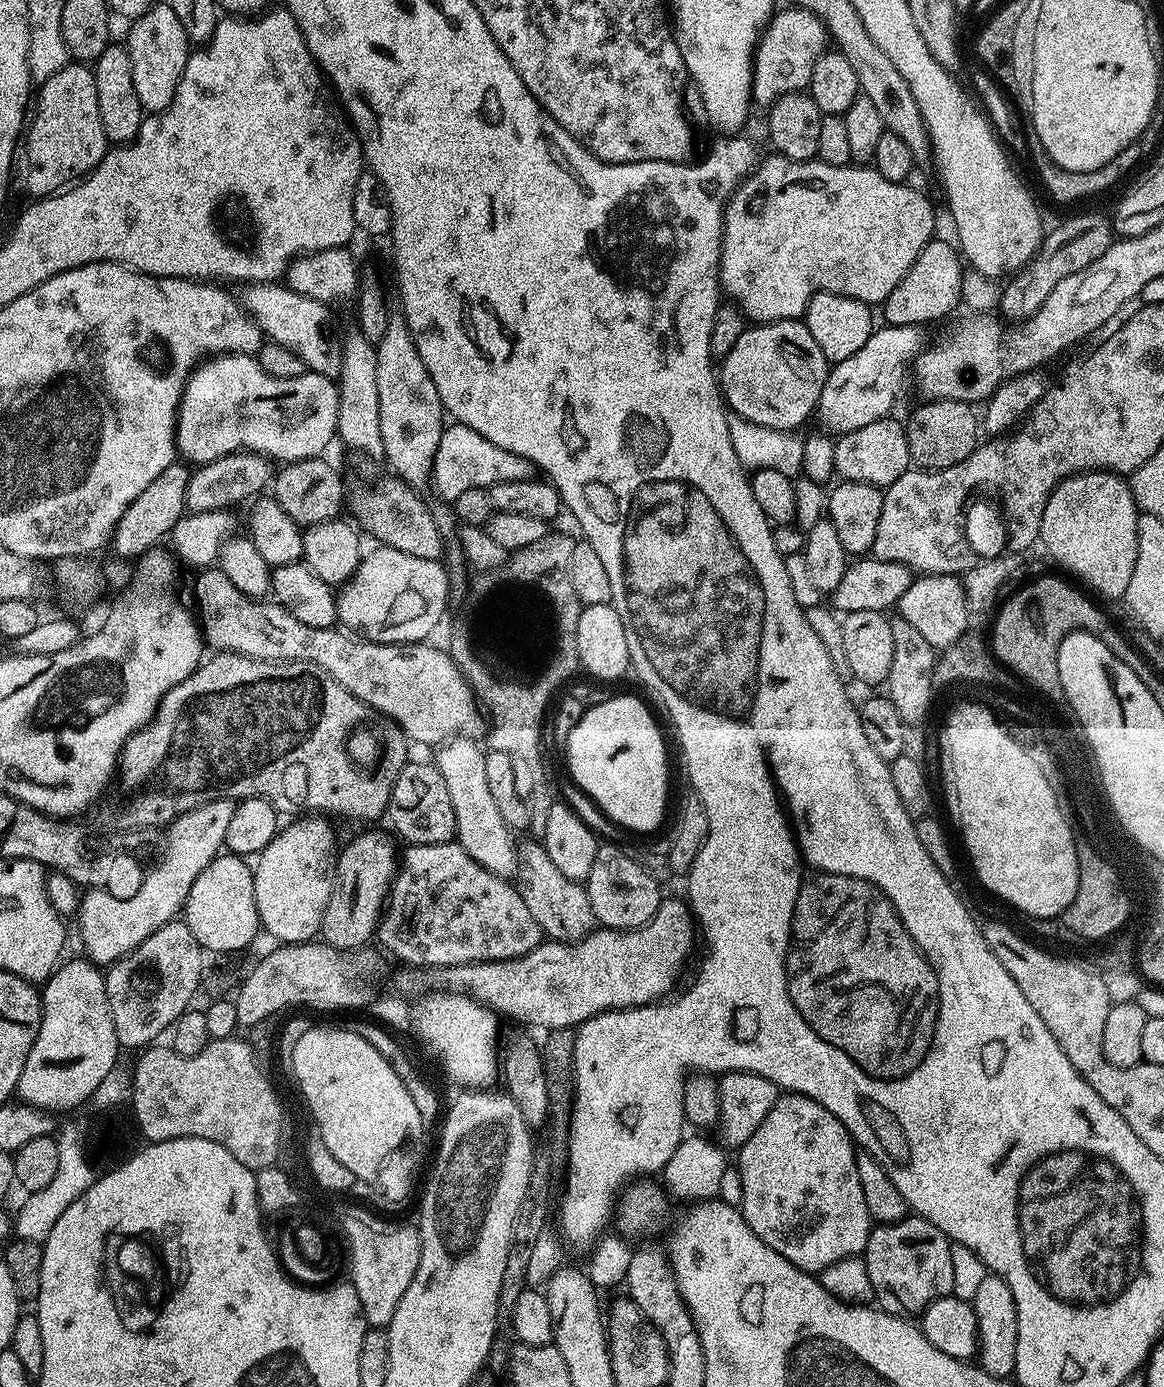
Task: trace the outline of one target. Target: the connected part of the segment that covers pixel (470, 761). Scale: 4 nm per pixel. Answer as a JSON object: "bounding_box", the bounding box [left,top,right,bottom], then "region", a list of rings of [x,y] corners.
{"bounding_box":[434,736,518,878],"region":[[[454,736],[439,749],[434,757],[436,769],[446,781],[446,790],[450,794],[450,803],[454,806],[456,823],[455,843],[461,844],[486,870],[503,878],[515,873],[518,859],[518,844],[512,841],[513,829],[498,814],[498,806],[490,795],[490,786],[486,786],[485,749],[476,745],[475,739],[467,736]]]}

